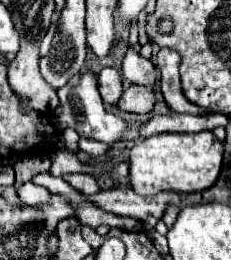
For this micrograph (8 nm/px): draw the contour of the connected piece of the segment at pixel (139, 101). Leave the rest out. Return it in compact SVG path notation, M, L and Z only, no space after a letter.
M131 84L131 86L121 94L117 108L119 108L119 110L127 110L127 112L147 114L147 112L151 112L153 104L155 104L153 88L143 88L143 86Z

